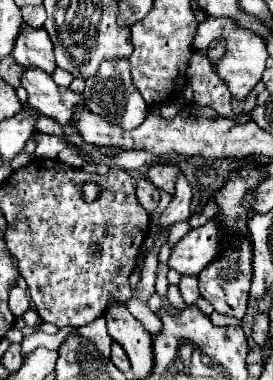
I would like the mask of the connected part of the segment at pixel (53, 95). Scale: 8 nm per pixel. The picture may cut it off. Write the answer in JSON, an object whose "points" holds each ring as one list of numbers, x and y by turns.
{"points":[[27,69,23,73,23,87,29,93,29,105,55,119,59,125,71,125,73,109,85,105,83,95,77,95,65,87,57,87,51,75,41,69]]}

